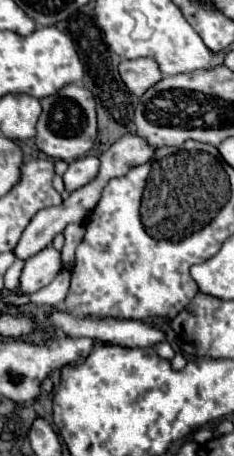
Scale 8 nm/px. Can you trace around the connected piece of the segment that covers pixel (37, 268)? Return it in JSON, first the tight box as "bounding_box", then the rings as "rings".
{"bounding_box":[20,245,62,293],"rings":[[[48,245],[34,257],[30,257],[24,265],[22,277],[20,277],[20,289],[24,293],[36,293],[38,289],[46,287],[62,269],[60,251]]]}

